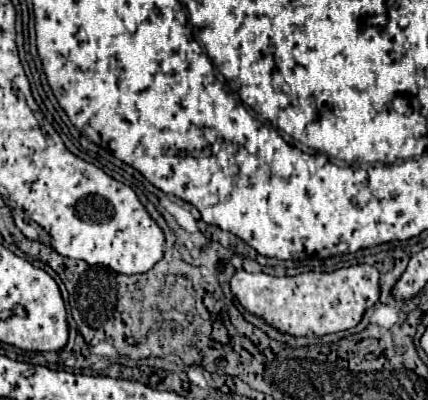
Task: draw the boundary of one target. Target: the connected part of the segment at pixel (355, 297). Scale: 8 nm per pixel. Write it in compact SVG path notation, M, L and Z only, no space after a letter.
M367 263L341 267L331 273L309 271L293 277L247 273L239 269L231 279L231 291L245 309L261 315L281 333L299 337L307 335L311 329L315 335L327 335L355 327L363 313L379 301L379 273Z

